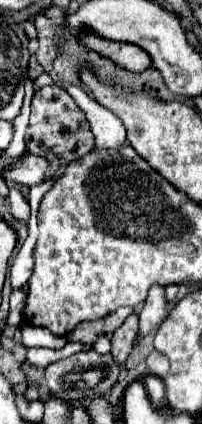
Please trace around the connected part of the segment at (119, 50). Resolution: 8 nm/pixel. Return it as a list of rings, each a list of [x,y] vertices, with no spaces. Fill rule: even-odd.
[[[83,34],[81,40],[89,50],[101,54],[103,58],[113,60],[117,66],[121,66],[125,70],[145,72],[151,66],[151,56],[135,44],[113,42],[113,40],[105,40],[101,36],[95,36],[95,34]]]

